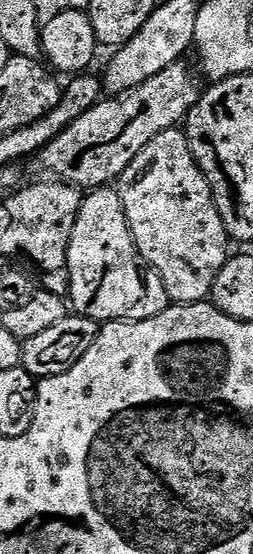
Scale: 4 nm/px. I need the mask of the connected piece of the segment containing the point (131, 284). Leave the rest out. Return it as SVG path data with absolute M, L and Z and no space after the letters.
M114 188L92 189L84 196L77 223L73 227L73 235L69 239L67 270L71 284L69 305L78 316L88 317L100 323L144 321L164 313L169 307L165 283L161 283L161 275L157 275L157 271L153 271L153 267L140 255L129 223L125 219L125 207Z

